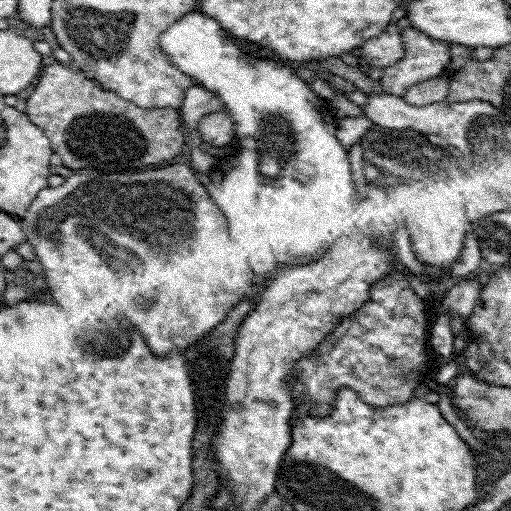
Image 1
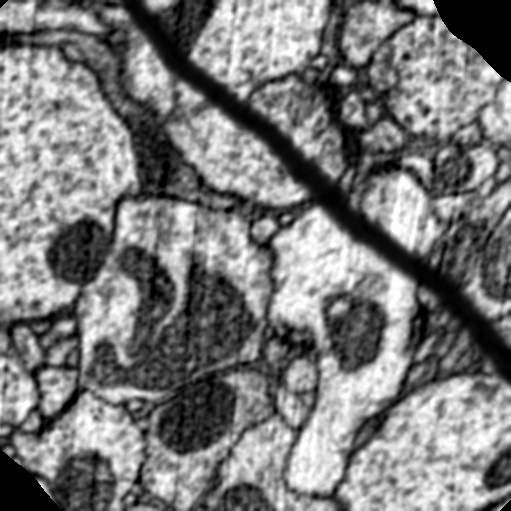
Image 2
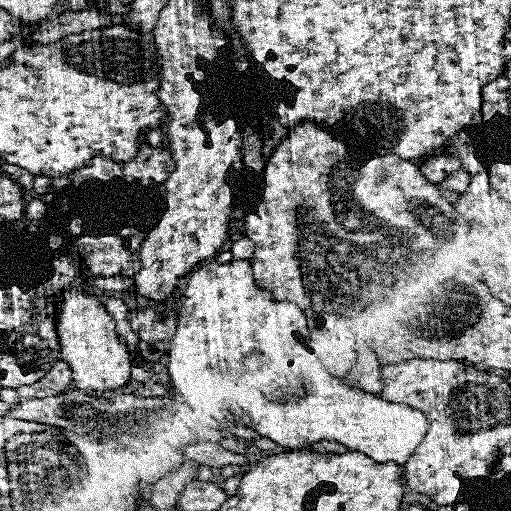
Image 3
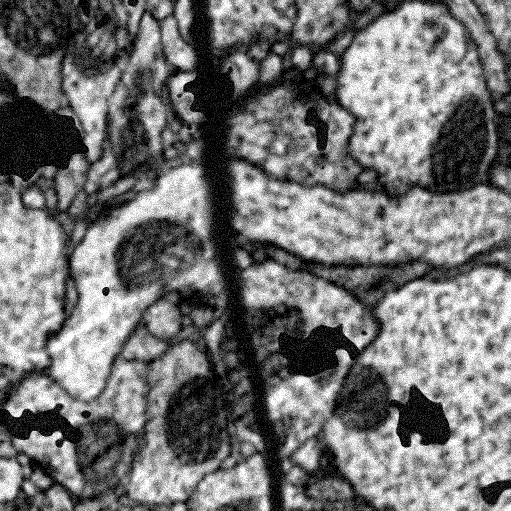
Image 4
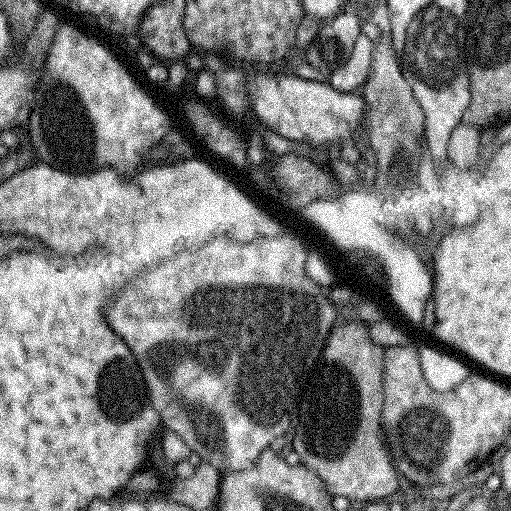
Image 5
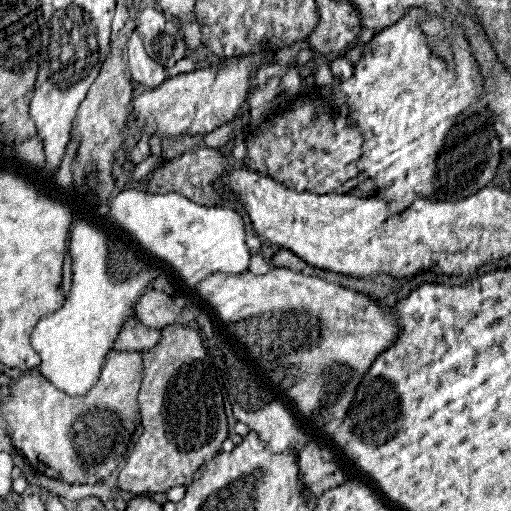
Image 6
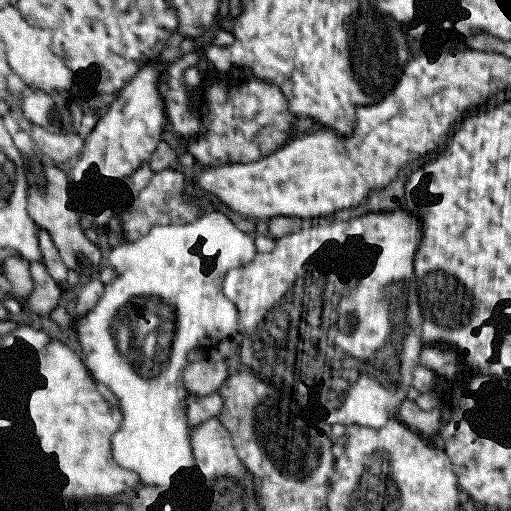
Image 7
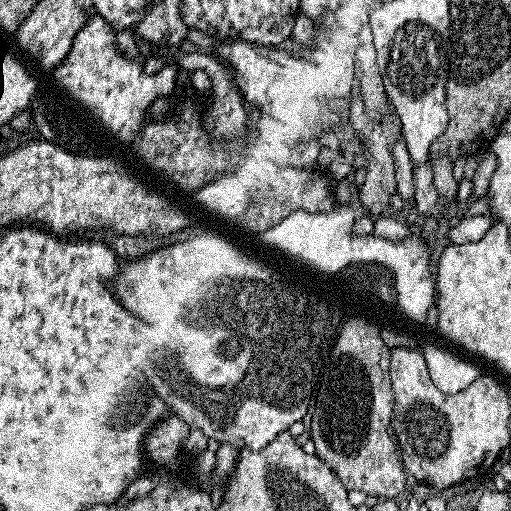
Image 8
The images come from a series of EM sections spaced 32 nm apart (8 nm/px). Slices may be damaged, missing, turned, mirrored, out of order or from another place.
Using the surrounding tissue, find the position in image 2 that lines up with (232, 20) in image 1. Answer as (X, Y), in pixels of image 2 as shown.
(360, 469)

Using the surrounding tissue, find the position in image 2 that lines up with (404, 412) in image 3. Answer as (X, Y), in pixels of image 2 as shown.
(291, 461)

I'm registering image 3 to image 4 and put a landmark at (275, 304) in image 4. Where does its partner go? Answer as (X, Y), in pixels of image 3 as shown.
(287, 219)

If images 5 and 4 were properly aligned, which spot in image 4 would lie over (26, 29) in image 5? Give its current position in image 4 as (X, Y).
(504, 50)

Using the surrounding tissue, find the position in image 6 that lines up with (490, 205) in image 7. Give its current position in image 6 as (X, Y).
(470, 356)

